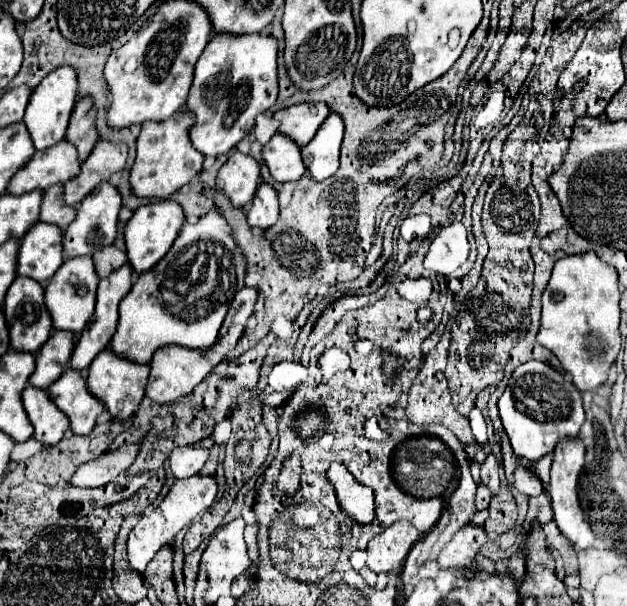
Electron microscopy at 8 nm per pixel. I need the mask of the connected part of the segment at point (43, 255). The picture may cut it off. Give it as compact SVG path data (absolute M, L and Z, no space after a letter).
M38 221L26 233L26 237L22 237L18 253L18 275L32 277L40 283L48 281L56 273L56 269L64 263L60 241L62 229Z

